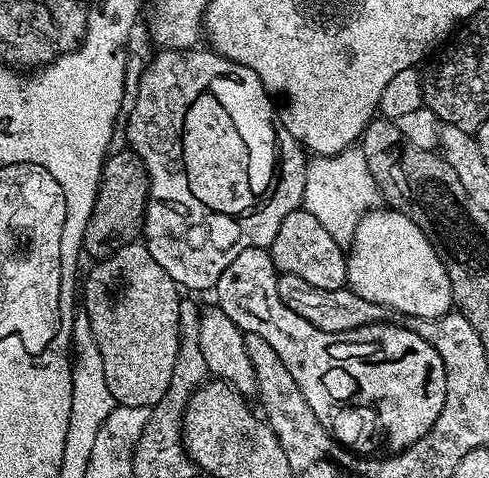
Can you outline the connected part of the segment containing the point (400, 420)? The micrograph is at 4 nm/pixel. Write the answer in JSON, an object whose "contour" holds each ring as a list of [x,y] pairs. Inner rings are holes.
{"contour":[[[250,248],[249,250],[241,250],[241,254],[237,254],[237,258],[233,258],[233,262],[229,262],[229,266],[225,266],[221,278],[217,278],[213,289],[214,303],[228,316],[229,322],[236,324],[244,334],[265,338],[265,342],[269,342],[269,346],[273,346],[273,350],[277,350],[277,358],[281,358],[281,362],[285,362],[285,370],[289,370],[289,374],[293,374],[293,382],[297,382],[297,388],[301,390],[301,394],[305,394],[305,400],[309,402],[309,408],[318,414],[319,421],[344,448],[354,450],[359,454],[375,454],[378,453],[375,452],[378,448],[391,448],[387,450],[396,453],[402,452],[404,448],[417,443],[422,436],[429,432],[433,422],[437,422],[437,418],[445,406],[445,366],[441,362],[441,354],[437,354],[435,347],[429,342],[425,342],[425,338],[421,338],[421,334],[417,334],[397,322],[366,324],[348,332],[321,330],[317,326],[313,326],[313,322],[301,318],[301,314],[294,312],[283,301],[279,293],[279,277],[280,273],[275,271],[273,258],[268,249]]]}

